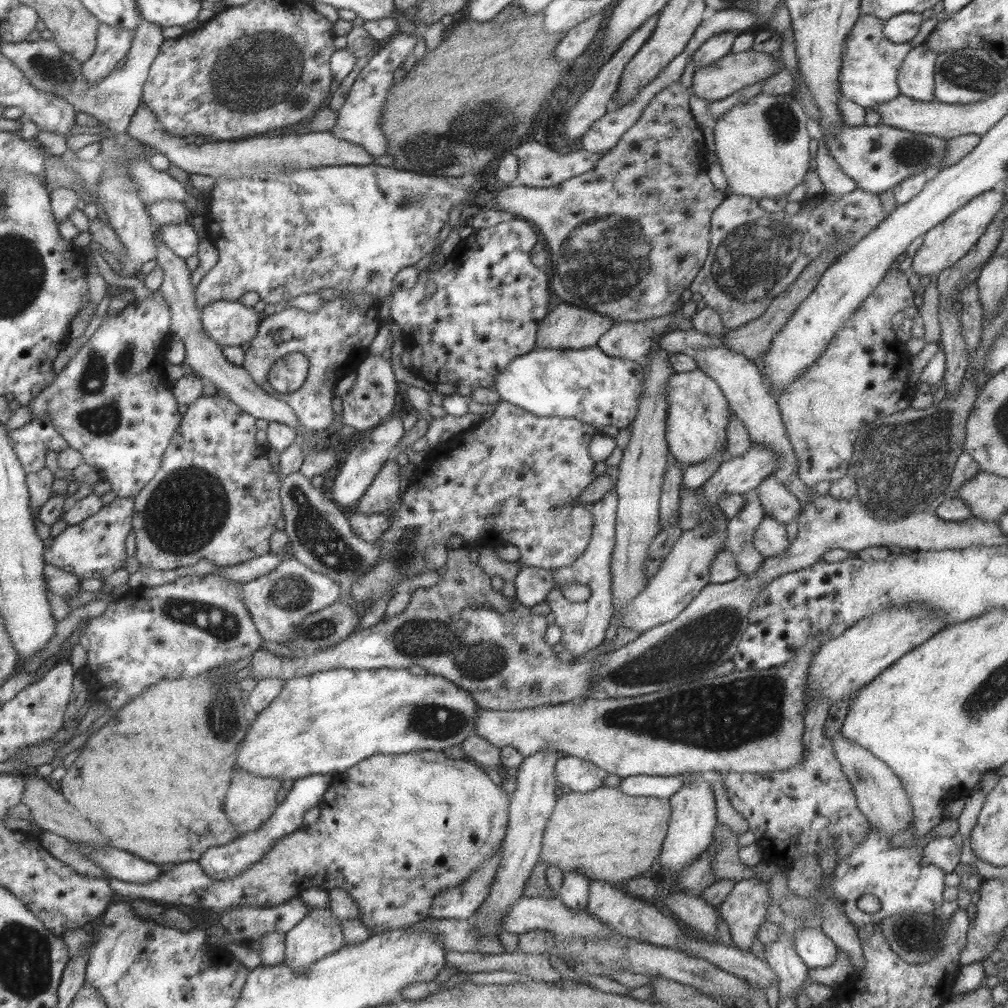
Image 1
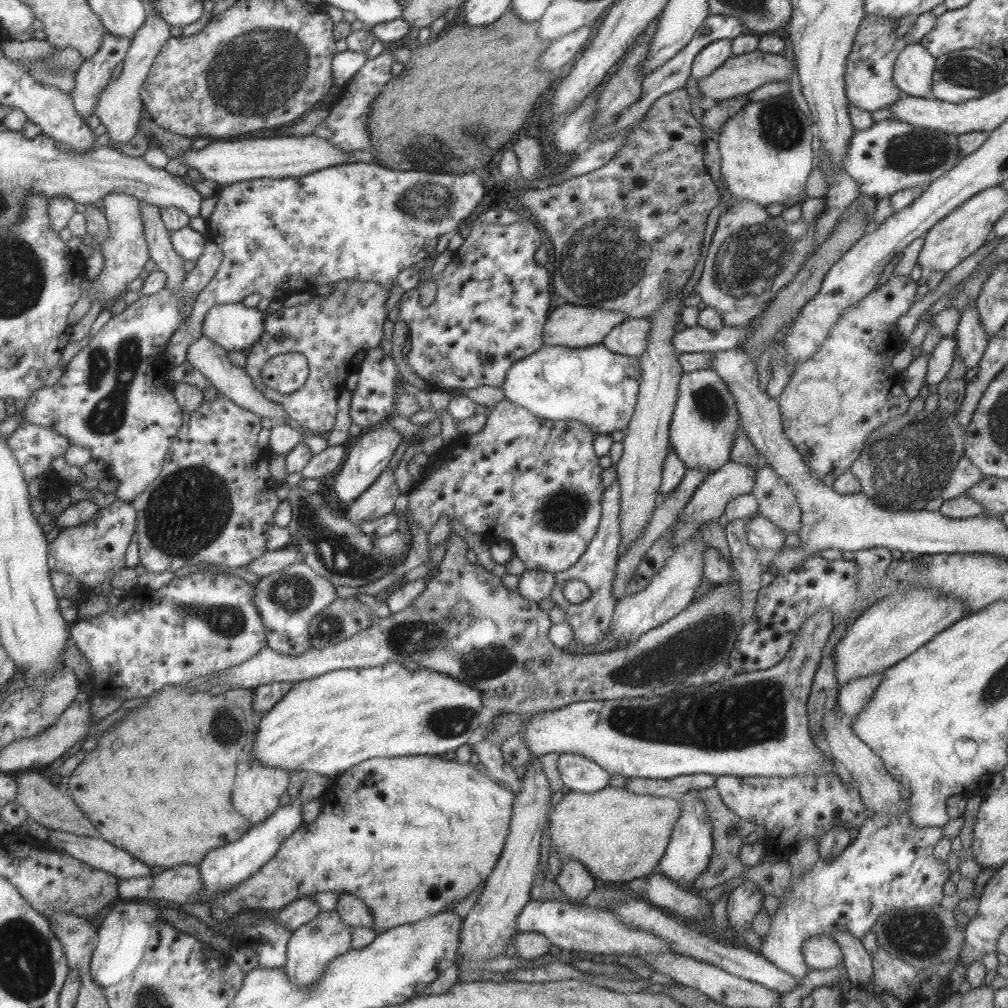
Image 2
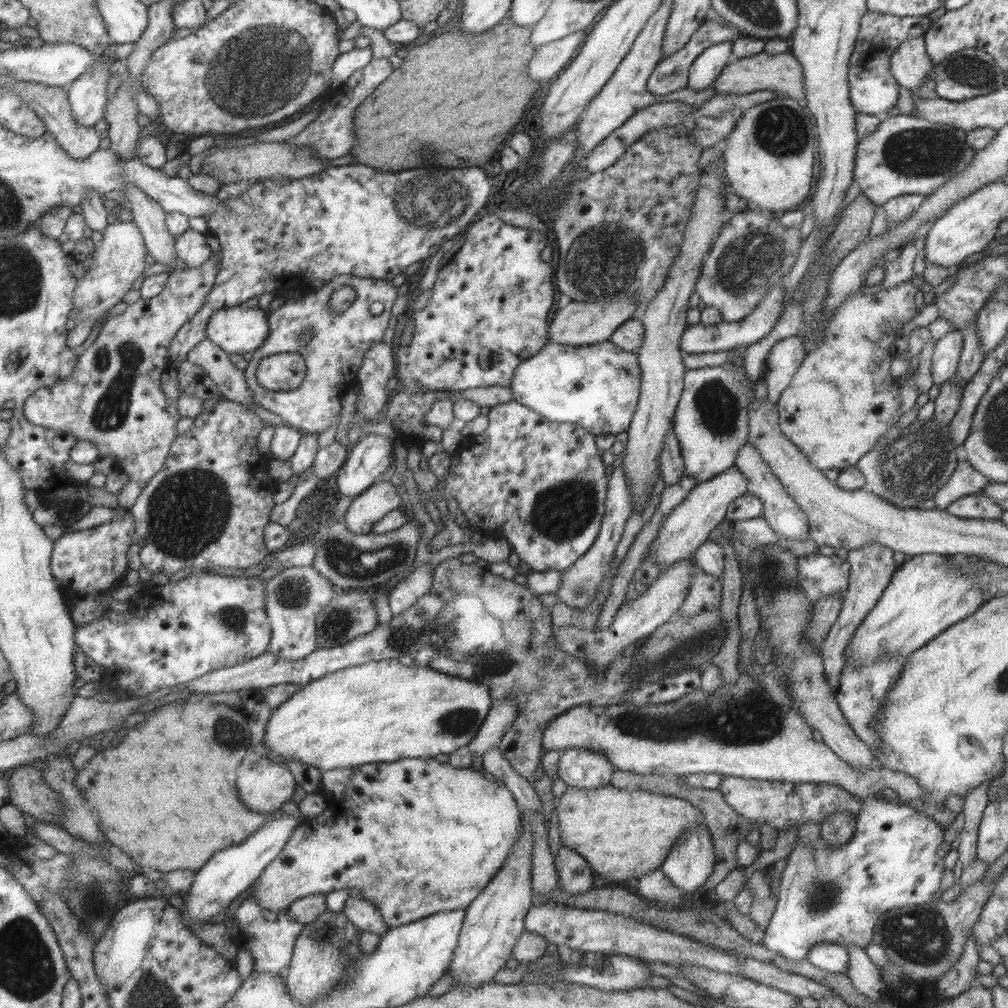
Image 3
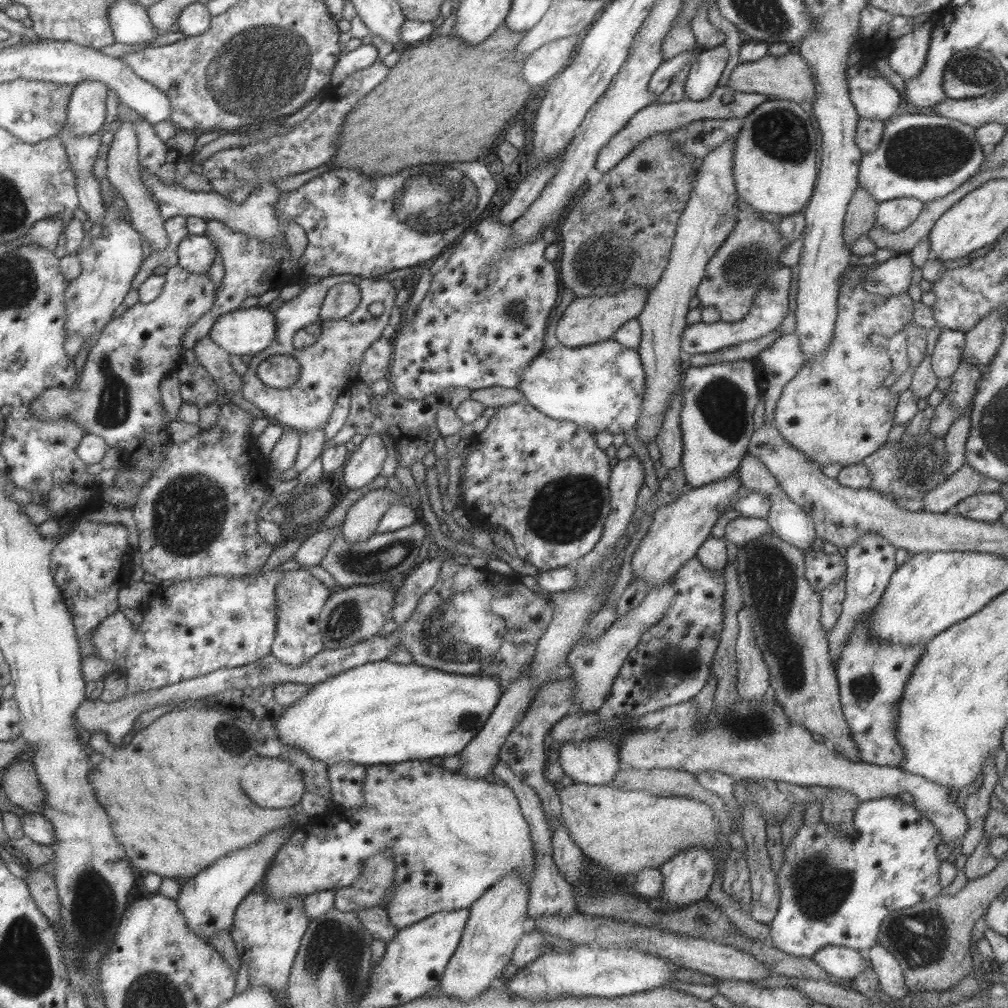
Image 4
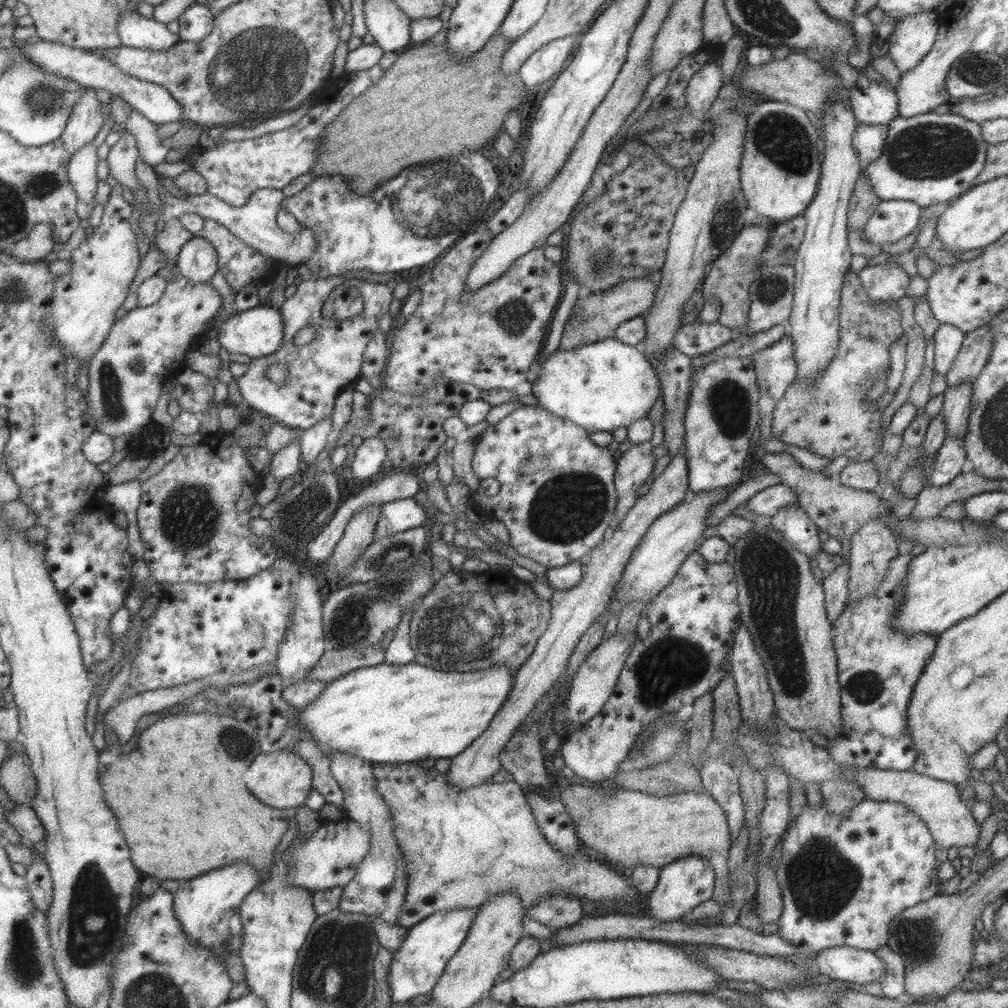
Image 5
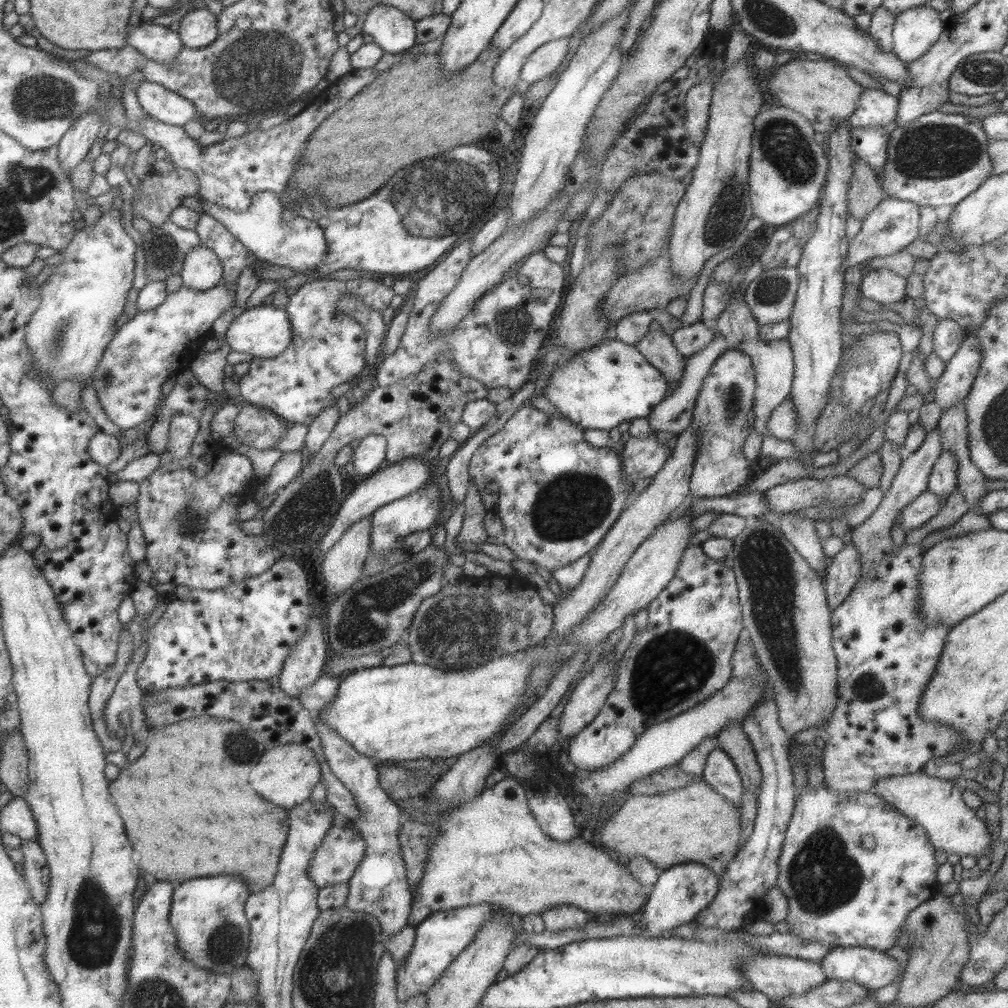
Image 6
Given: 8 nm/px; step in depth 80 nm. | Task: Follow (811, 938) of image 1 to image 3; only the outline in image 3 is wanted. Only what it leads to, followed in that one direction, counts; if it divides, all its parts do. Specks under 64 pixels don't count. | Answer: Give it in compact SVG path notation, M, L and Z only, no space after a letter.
M827 941L810 946L805 959L820 970L833 974L845 974L847 966L849 966L845 947Z

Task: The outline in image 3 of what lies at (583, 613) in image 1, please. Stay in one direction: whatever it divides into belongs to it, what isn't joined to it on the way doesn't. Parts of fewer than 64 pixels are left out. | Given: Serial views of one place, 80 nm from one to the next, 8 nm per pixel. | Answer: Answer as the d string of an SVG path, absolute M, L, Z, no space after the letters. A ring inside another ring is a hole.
M622 466L615 467L609 475L607 481L606 498L604 501L603 518L596 534L595 540L588 546L587 552L580 556L575 562L564 571L560 571L560 583L555 589L554 594L559 597L559 602L563 602L571 609L576 611L576 614L583 611L583 609L595 598L599 590L599 584L605 580L609 568L611 568L611 560L613 560L613 550L621 538L623 526L625 521L631 515L633 506L630 506L629 485L627 485L626 478ZM573 588L579 588L581 594L575 596Z

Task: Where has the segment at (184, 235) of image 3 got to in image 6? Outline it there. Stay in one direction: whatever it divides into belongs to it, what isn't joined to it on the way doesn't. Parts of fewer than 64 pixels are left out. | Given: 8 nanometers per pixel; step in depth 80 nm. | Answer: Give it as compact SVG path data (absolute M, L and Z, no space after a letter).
M201 243L186 252L180 276L188 289L211 289L221 281L222 266L216 254Z

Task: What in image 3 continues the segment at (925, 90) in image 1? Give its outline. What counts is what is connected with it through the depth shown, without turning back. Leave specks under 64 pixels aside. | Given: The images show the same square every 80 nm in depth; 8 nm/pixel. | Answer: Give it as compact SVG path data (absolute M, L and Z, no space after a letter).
M923 35L906 40L890 58L890 73L898 86L910 92L926 83L932 74L932 60L927 56Z

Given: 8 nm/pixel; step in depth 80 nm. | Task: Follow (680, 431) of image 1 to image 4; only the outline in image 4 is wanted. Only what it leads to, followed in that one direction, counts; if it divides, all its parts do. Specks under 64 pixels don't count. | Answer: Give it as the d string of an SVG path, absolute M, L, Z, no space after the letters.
M750 360L689 367L683 376L679 412L682 436L680 468L690 488L701 488L735 473L753 434L752 414L759 400Z

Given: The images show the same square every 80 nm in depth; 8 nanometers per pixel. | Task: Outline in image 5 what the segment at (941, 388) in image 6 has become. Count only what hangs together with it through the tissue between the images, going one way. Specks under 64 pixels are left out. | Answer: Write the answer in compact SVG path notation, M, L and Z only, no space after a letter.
M983 325L964 333L964 339L955 356L955 361L951 363L951 369L945 374L945 388L975 380L989 359L992 336L993 331L989 325Z

